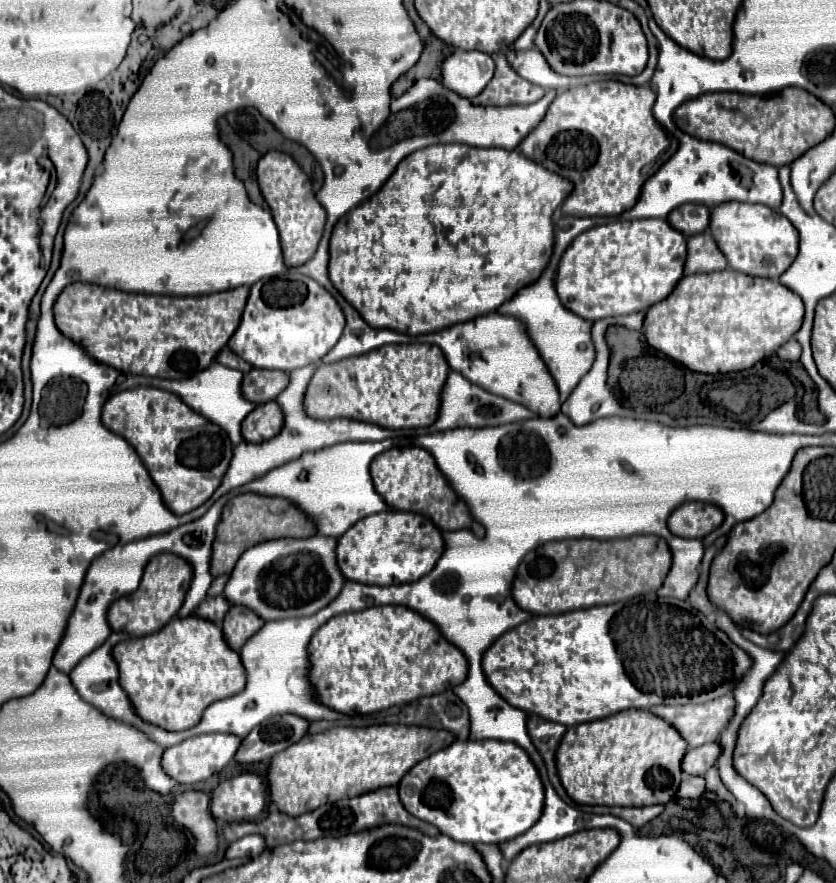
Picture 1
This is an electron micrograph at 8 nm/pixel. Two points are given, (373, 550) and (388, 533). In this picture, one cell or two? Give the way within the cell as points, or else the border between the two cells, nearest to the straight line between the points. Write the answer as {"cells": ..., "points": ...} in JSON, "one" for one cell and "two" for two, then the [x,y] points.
{"cells":"one","points":[[380,546]]}

